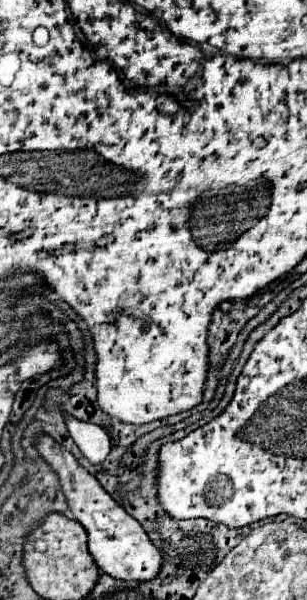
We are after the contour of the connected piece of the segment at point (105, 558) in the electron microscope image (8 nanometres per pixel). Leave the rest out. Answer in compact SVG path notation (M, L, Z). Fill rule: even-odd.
M40 435L38 437L38 451L46 459L46 463L58 473L62 481L62 491L68 499L70 515L82 523L82 527L88 533L88 549L94 557L100 571L114 579L122 581L152 581L158 577L162 569L162 555L154 547L154 543L148 539L144 527L124 511L122 505L118 505L96 481L94 475L90 475L84 467L78 465L74 455L66 451L62 445L58 445L52 437Z

